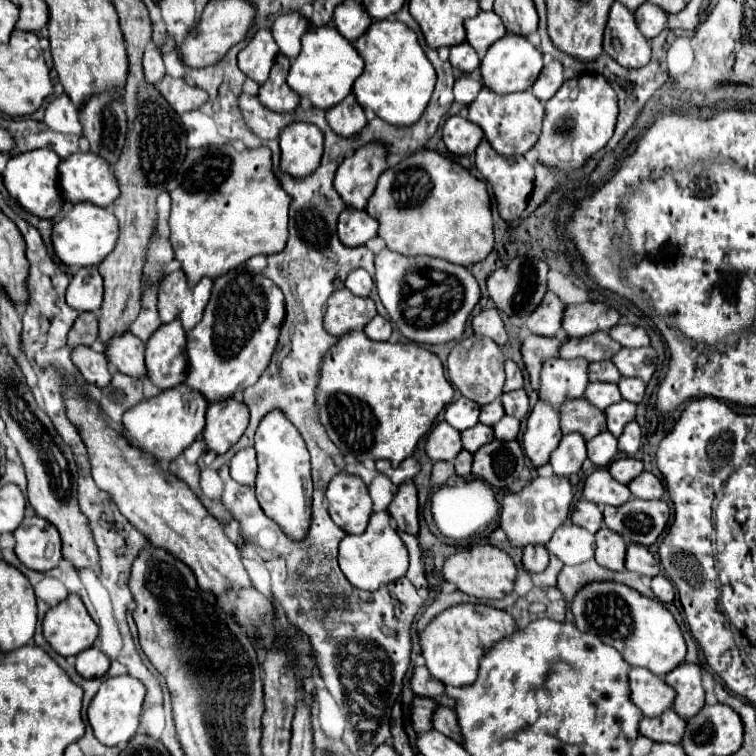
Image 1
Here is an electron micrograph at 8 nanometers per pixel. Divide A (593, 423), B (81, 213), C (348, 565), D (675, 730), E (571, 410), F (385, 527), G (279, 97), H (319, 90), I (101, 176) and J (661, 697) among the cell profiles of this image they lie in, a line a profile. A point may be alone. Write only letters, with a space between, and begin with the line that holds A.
A E
B
C F
D
G
H
I
J

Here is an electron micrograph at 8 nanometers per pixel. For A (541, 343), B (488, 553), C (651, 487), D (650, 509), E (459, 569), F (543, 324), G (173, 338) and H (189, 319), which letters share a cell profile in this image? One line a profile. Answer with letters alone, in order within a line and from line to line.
A
B E
C
D
F
G
H

